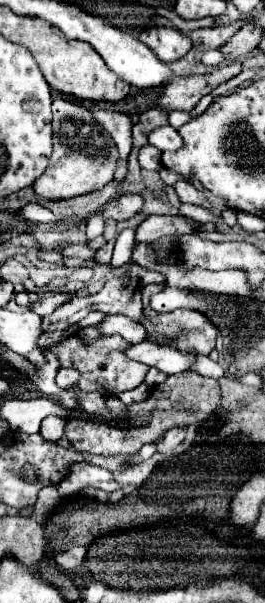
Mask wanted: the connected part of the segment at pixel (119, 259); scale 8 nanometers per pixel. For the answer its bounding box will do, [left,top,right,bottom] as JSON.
[111,229,135,267]

